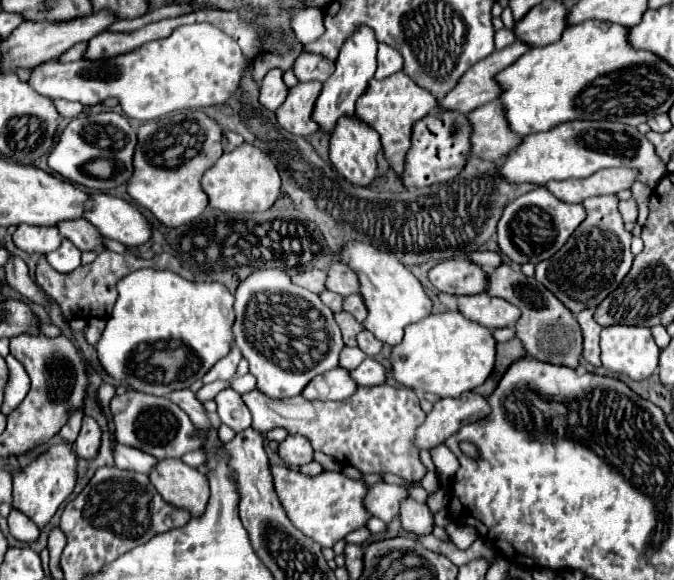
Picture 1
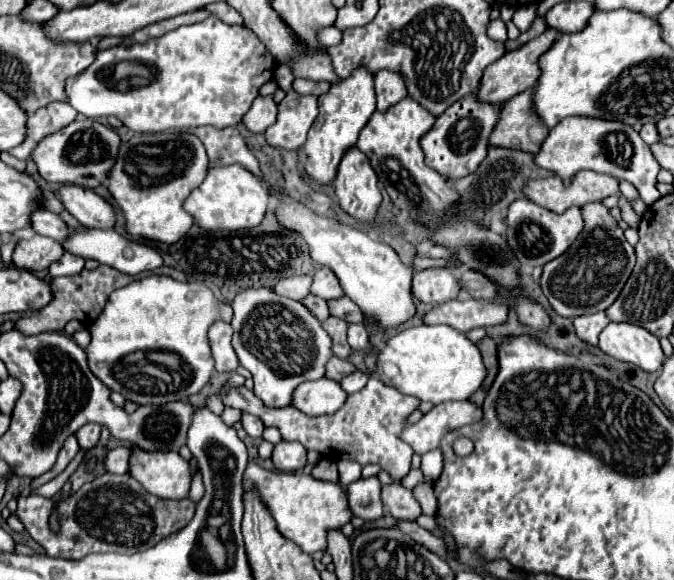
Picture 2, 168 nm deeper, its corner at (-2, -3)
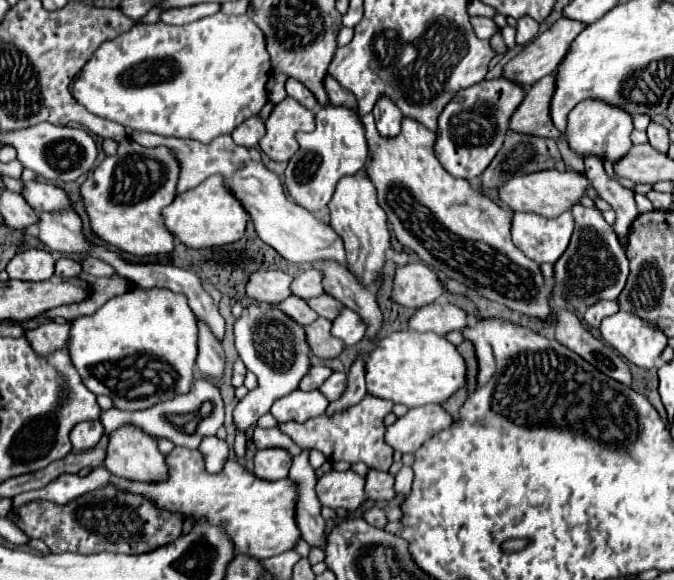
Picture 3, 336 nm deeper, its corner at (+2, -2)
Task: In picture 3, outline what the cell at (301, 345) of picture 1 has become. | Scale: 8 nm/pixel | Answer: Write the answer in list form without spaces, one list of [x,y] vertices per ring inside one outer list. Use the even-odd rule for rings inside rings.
[[[268,304],[248,306],[246,314],[240,316],[234,324],[234,336],[236,336],[236,350],[242,362],[246,364],[250,372],[258,376],[258,388],[248,392],[248,396],[244,396],[234,408],[236,430],[246,432],[250,426],[256,424],[256,420],[262,414],[270,410],[274,400],[298,388],[300,380],[310,368],[308,364],[310,348],[308,348],[302,326],[298,326],[292,318],[288,318],[280,310],[272,310],[272,306]]]

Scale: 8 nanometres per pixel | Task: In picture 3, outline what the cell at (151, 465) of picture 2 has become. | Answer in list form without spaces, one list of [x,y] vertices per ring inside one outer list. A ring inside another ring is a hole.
[[[124,424],[116,432],[110,432],[104,466],[114,476],[120,476],[120,478],[126,478],[126,480],[138,480],[138,482],[164,480],[166,472],[168,472],[166,464],[164,464],[164,456],[160,454],[160,450],[156,446],[156,440],[152,436],[148,436],[144,430],[140,430],[138,426],[132,426],[132,424]]]

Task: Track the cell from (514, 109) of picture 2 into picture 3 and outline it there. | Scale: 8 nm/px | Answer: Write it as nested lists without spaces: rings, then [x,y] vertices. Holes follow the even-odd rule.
[[[556,72],[528,88],[524,102],[512,116],[510,128],[516,132],[522,132],[522,134],[558,138],[560,132],[556,130],[556,126],[550,118],[552,90],[556,90]],[[544,118],[546,118],[546,122],[544,122]]]

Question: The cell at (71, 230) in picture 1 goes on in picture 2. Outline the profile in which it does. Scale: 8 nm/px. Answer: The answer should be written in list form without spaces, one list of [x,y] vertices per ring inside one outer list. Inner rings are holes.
[[[38,207],[32,213],[32,229],[44,237],[56,239],[58,243],[64,243],[64,239],[68,239],[68,231],[70,231],[70,227],[56,213],[52,213],[44,207]]]

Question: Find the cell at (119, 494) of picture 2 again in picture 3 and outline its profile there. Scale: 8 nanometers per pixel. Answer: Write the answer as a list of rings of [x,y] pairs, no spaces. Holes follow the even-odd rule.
[[[116,488],[94,490],[66,506],[54,502],[30,502],[26,506],[14,508],[8,512],[8,518],[14,520],[30,538],[46,542],[52,552],[78,552],[78,554],[96,554],[96,552],[122,552],[122,554],[144,554],[174,542],[182,532],[182,518],[166,510],[158,510],[152,502],[120,492]]]

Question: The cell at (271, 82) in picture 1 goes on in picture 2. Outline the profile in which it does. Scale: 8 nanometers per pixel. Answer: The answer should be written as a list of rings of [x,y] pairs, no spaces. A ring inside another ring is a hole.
[[[272,95],[266,97],[256,97],[250,111],[244,115],[244,125],[252,133],[264,133],[274,121],[276,121],[276,101]]]

